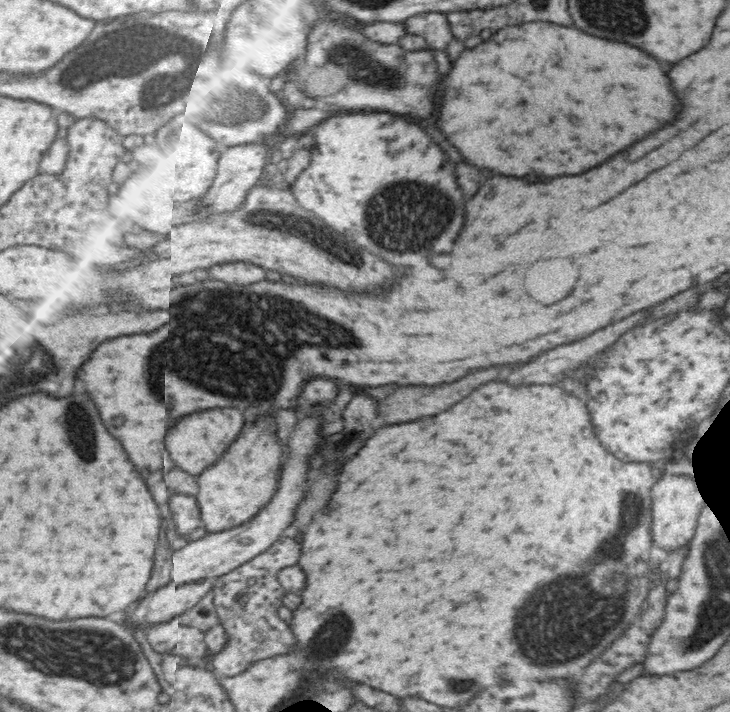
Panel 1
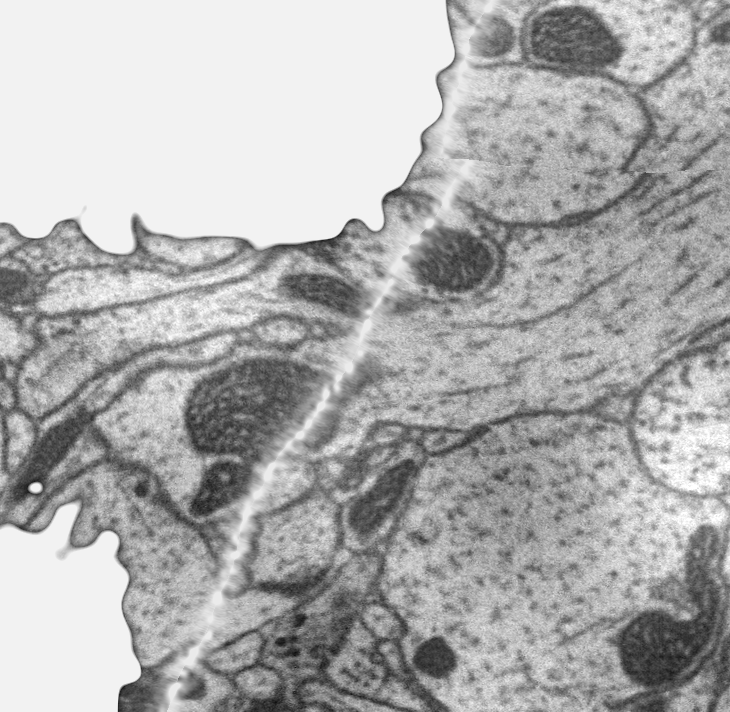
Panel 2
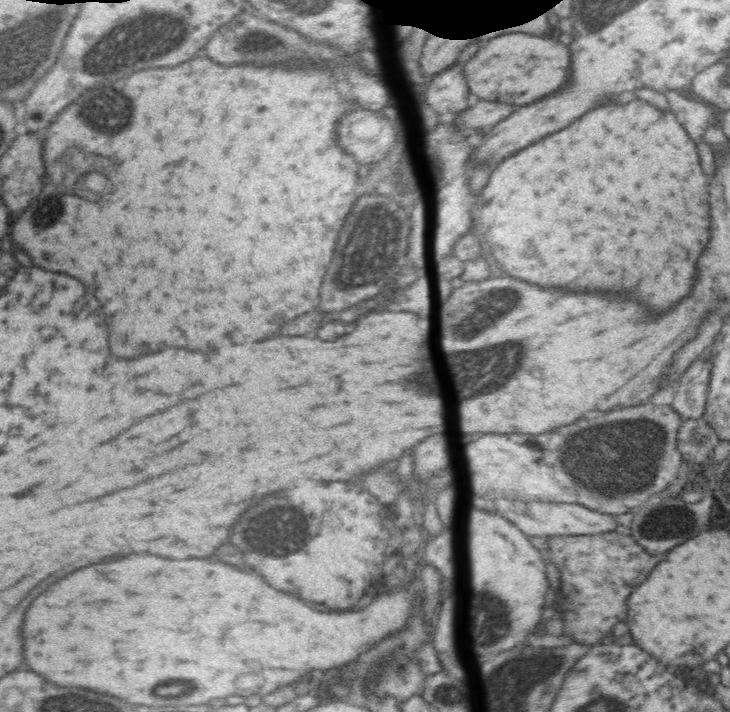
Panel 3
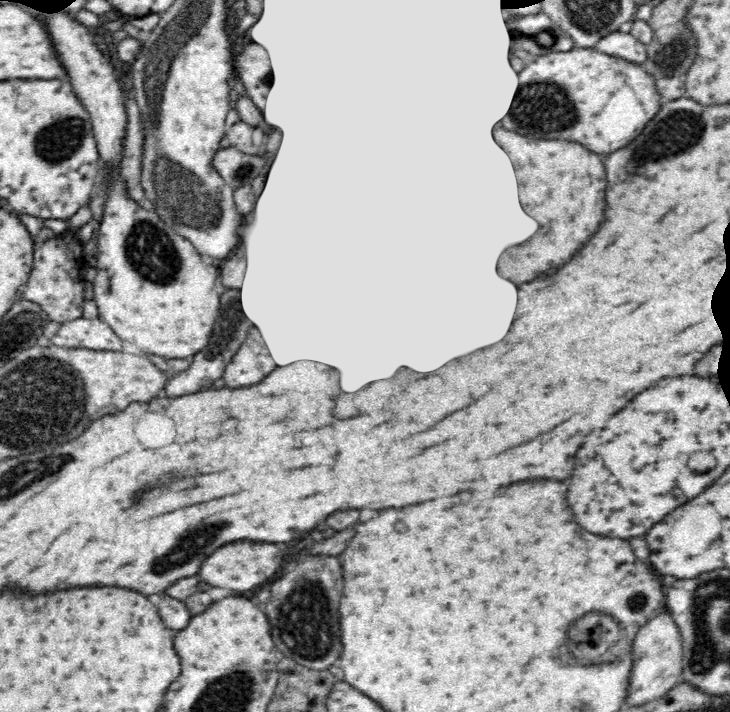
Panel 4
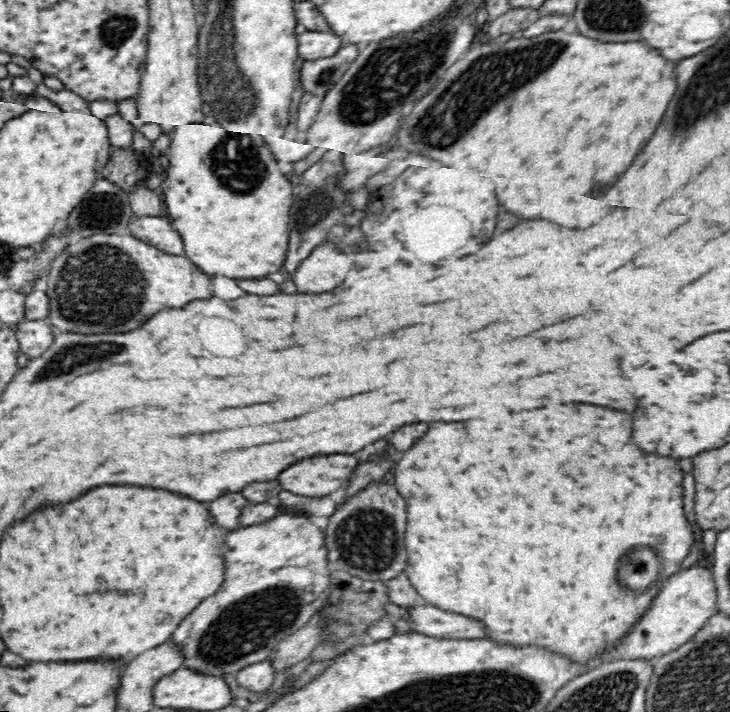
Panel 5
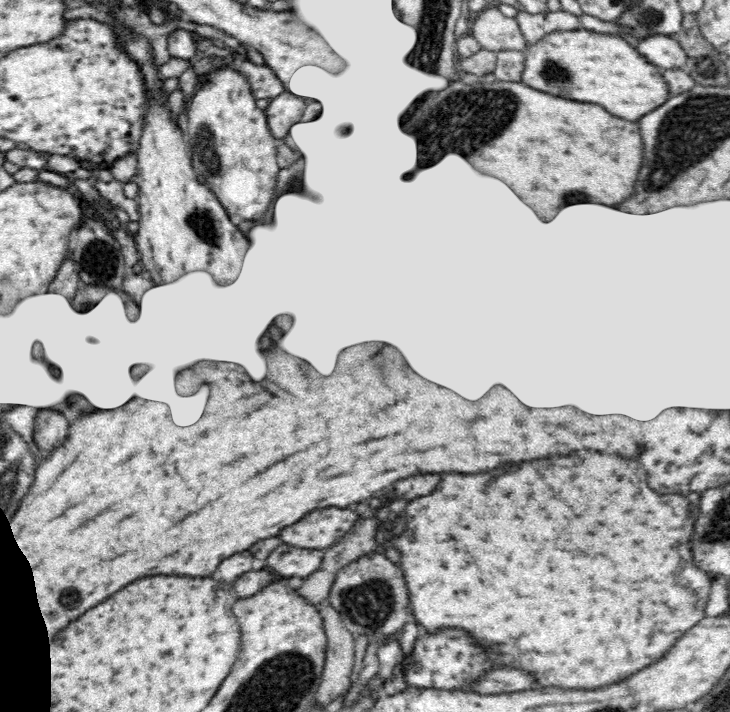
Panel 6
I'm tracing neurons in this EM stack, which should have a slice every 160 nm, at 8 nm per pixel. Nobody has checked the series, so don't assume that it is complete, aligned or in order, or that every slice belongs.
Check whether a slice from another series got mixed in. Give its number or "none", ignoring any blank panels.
none

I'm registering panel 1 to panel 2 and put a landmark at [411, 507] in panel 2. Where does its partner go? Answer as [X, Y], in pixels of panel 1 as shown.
[346, 477]

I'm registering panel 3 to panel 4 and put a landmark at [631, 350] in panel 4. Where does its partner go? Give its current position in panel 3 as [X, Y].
[31, 494]

